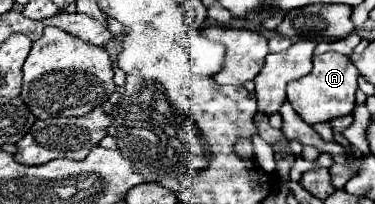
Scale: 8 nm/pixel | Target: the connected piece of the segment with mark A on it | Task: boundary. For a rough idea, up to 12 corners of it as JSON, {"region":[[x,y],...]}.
{"region":[[339,52],[287,86],[307,124],[353,112],[359,70]]}

